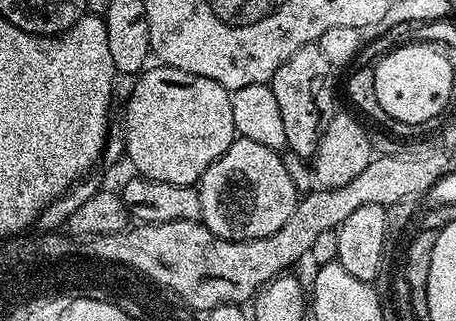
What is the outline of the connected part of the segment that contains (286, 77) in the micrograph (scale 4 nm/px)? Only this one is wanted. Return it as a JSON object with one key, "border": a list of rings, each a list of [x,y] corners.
{"border":[[[311,44],[300,48],[276,72],[276,76],[271,78],[269,85],[274,89],[276,102],[280,104],[280,116],[284,119],[284,134],[286,136],[286,146],[294,154],[299,154],[307,160],[313,159],[318,153],[318,145],[328,128],[328,124],[334,119],[336,107],[334,107],[334,74],[336,67],[328,64],[324,52],[316,44]]]}

